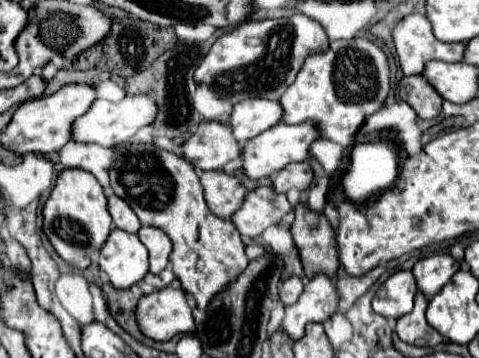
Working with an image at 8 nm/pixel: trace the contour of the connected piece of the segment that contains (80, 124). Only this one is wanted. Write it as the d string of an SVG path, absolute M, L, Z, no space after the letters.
M126 95L118 103L112 103L112 101L106 101L106 99L96 99L92 103L90 111L86 111L86 115L82 115L74 121L72 141L96 143L96 145L102 145L102 147L114 147L114 145L126 143L136 135L138 129L142 129L144 125L150 125L154 121L156 111L158 111L156 103L148 95Z

